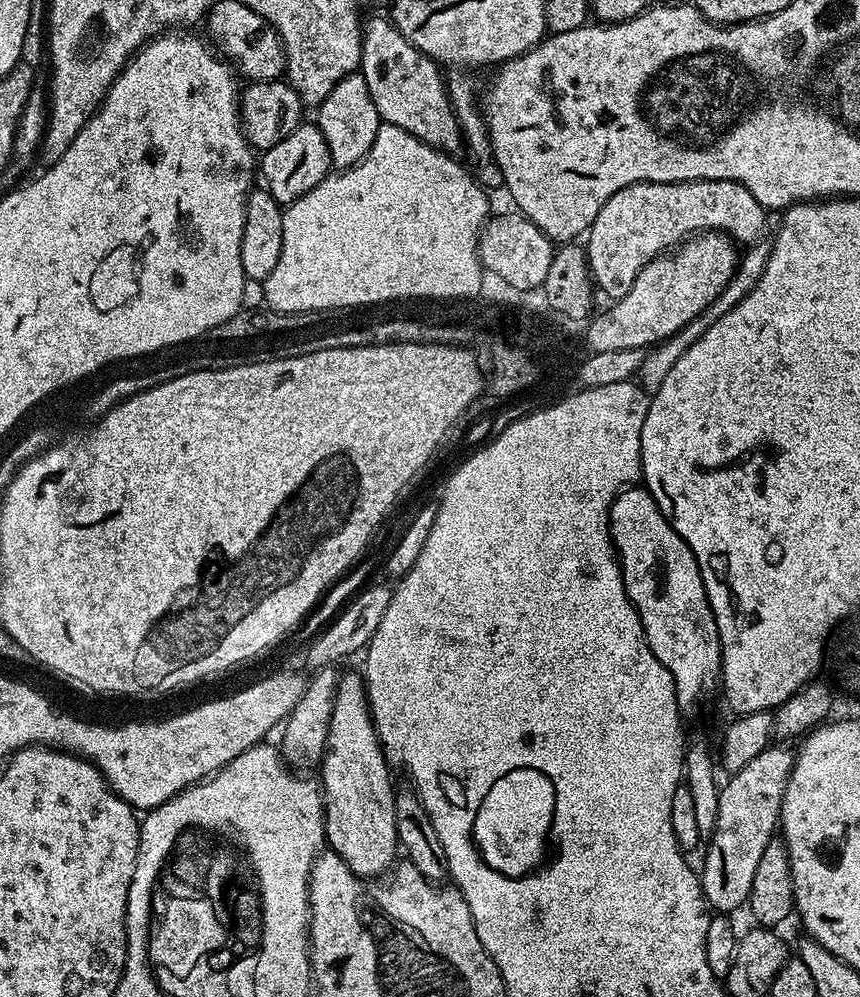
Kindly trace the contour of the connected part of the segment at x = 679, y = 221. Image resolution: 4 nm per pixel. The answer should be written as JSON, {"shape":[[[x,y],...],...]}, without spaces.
{"shape":[[[687,180],[686,182],[642,182],[631,184],[598,210],[598,218],[594,218],[592,227],[586,233],[586,249],[588,270],[595,287],[612,296],[613,301],[618,301],[630,290],[634,278],[655,256],[662,256],[665,252],[676,247],[698,232],[723,232],[731,236],[737,245],[748,246],[761,239],[764,228],[766,209],[760,205],[758,198],[733,180]]]}

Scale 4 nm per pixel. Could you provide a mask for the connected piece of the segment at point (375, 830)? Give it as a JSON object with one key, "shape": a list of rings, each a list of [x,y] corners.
{"shape":[[[345,671],[337,686],[336,701],[328,727],[328,746],[318,765],[318,783],[324,793],[324,838],[327,847],[350,866],[354,874],[380,878],[398,856],[390,765],[380,746],[376,724],[368,707],[368,692],[359,671]]]}

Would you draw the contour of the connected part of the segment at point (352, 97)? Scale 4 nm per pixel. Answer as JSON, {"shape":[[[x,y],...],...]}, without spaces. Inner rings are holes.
{"shape":[[[353,74],[342,78],[330,94],[318,105],[318,123],[326,138],[326,146],[330,146],[332,167],[336,170],[352,168],[359,164],[368,151],[374,146],[376,135],[381,126],[378,106],[374,106],[374,98],[370,98],[370,86],[366,86],[366,78]]]}

